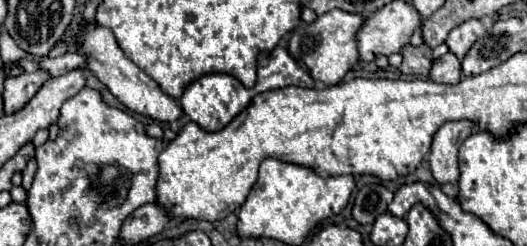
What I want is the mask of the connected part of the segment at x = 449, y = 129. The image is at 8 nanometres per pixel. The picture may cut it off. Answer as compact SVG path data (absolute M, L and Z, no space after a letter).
M452 121L436 131L428 161L432 175L440 185L458 183L458 149L460 143L472 133L472 127L474 125L470 121Z

